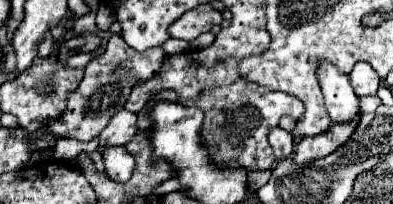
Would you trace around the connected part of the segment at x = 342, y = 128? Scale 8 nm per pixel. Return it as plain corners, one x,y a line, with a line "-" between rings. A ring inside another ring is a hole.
336,123
336,125
330,125
330,129
320,135
300,139
300,143
296,145
296,151
294,151
294,161
310,163
314,159
330,155
334,149
338,149
340,145
344,145
348,141
354,127
356,127
356,123
344,123
344,125

